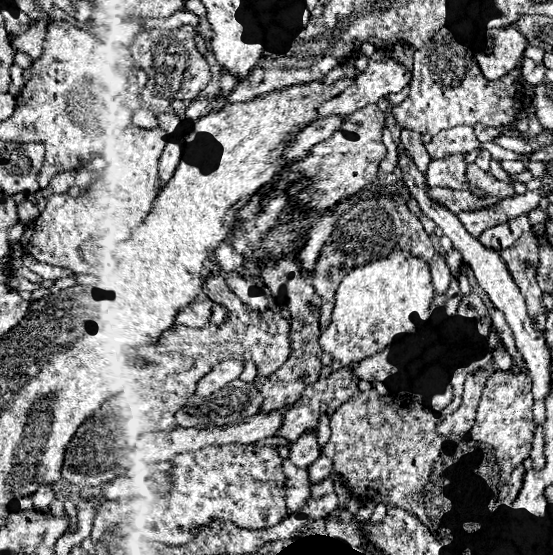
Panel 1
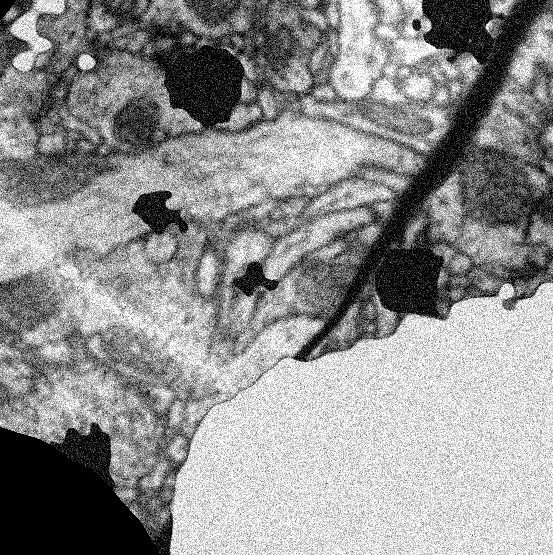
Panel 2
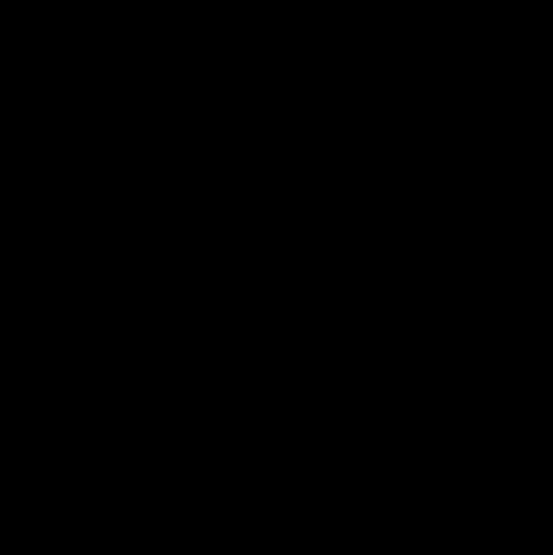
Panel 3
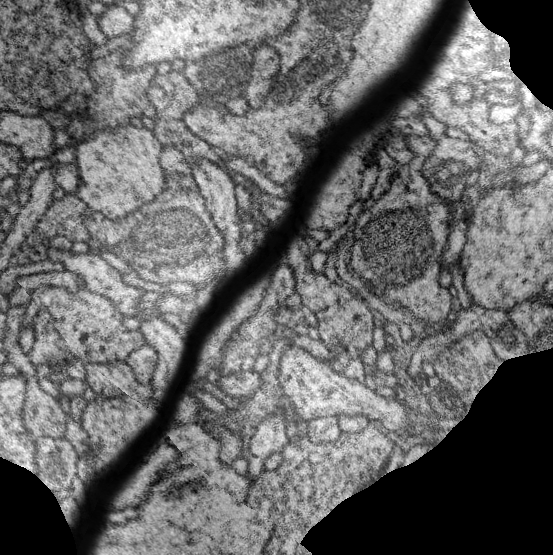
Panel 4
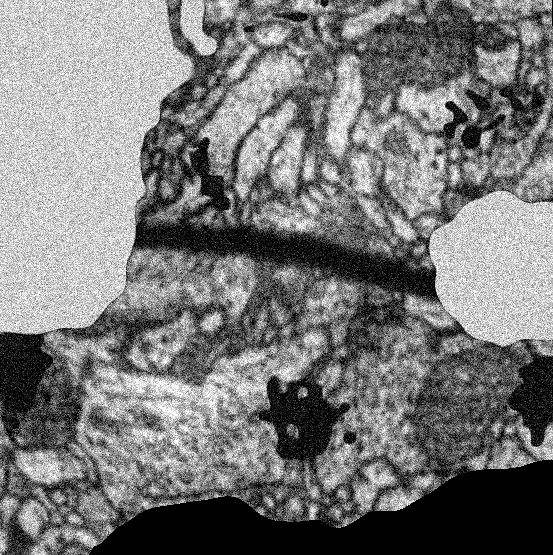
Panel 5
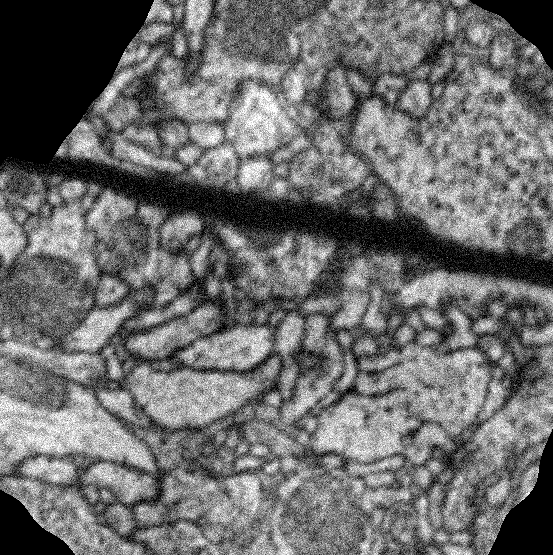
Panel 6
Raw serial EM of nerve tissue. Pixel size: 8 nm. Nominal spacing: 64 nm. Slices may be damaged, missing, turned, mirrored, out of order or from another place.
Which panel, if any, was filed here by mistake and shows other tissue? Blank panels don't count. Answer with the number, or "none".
none

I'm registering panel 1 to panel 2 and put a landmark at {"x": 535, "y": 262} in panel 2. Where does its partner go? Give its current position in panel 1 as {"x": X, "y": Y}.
{"x": 513, "y": 94}

